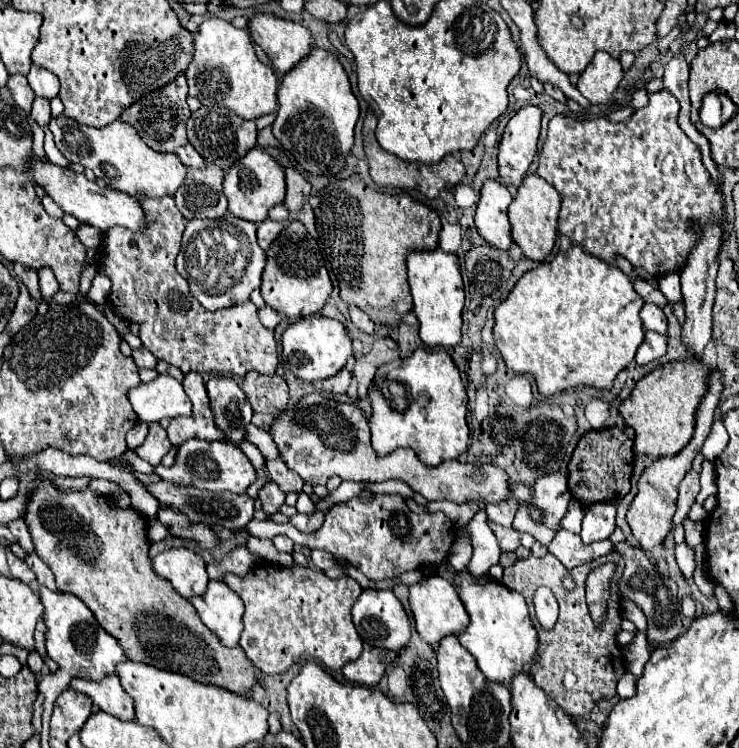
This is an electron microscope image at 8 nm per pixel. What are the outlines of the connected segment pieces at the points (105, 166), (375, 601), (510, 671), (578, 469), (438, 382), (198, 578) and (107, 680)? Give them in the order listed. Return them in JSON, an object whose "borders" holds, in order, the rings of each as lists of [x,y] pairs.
{"borders":[[[[59,115],[49,121],[49,129],[53,133],[57,149],[71,161],[79,163],[85,169],[91,169],[97,179],[103,179],[111,189],[123,191],[127,195],[143,193],[147,197],[163,197],[163,195],[175,195],[175,191],[185,181],[185,167],[179,163],[179,157],[167,155],[167,153],[155,153],[151,147],[139,139],[139,133],[121,119],[115,119],[113,123],[105,127],[87,127],[83,123],[77,123],[75,119],[67,115]]],[[[363,589],[351,609],[351,617],[353,617],[359,637],[371,647],[385,647],[397,653],[409,643],[411,623],[401,601],[393,595],[391,589]]],[[[467,569],[455,573],[455,589],[469,613],[469,625],[459,633],[461,645],[475,657],[483,675],[491,681],[511,685],[515,673],[529,673],[529,665],[537,655],[537,631],[529,619],[525,599],[489,577],[471,577]]],[[[605,427],[585,433],[569,461],[569,491],[583,507],[593,503],[613,503],[629,493],[629,477],[633,469],[633,439],[631,427]]],[[[419,347],[409,357],[381,365],[367,395],[373,407],[369,417],[371,443],[379,455],[409,447],[423,465],[437,467],[447,459],[459,459],[467,451],[467,395],[459,369],[447,351]]],[[[187,547],[169,549],[169,551],[159,553],[153,559],[153,569],[163,579],[171,581],[175,591],[183,595],[185,599],[203,595],[209,583],[205,561],[201,559],[199,553]]],[[[115,673],[105,675],[103,681],[89,681],[83,677],[75,677],[69,685],[71,685],[71,689],[75,689],[79,693],[89,695],[101,711],[111,713],[123,721],[135,719],[133,699],[125,693],[125,689],[121,687],[119,677]]]]}

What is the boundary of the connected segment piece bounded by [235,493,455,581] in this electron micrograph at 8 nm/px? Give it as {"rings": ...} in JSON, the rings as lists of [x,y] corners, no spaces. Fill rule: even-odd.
{"rings":[[[375,493],[373,499],[363,501],[359,495],[345,503],[337,503],[325,513],[323,525],[313,533],[301,533],[291,523],[273,523],[273,521],[257,521],[253,519],[247,527],[235,531],[245,530],[255,537],[275,537],[287,535],[293,543],[305,545],[309,549],[325,549],[335,559],[351,563],[357,567],[365,577],[373,581],[395,579],[405,571],[423,569],[431,565],[439,565],[455,541],[455,525],[443,513],[429,515],[427,519],[407,519],[405,517],[405,499],[401,495],[379,495]]]}

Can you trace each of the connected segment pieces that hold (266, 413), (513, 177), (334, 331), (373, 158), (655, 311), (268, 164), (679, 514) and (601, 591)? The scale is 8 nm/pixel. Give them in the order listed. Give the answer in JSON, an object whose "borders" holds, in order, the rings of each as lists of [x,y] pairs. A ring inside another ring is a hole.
{"borders":[[[[249,371],[243,377],[243,391],[253,407],[253,423],[265,431],[273,417],[287,405],[287,383],[279,375],[261,375]]],[[[527,105],[519,109],[507,123],[501,143],[499,143],[499,181],[505,185],[521,185],[523,175],[527,173],[539,137],[541,109],[535,105]]],[[[323,315],[303,317],[291,323],[281,335],[281,347],[281,365],[301,381],[323,381],[327,377],[333,377],[353,355],[351,339],[347,337],[345,327],[337,319],[329,319]]],[[[369,111],[365,115],[363,121],[363,141],[365,141],[365,155],[367,155],[367,163],[369,163],[369,171],[371,171],[371,179],[377,185],[383,187],[392,187],[397,189],[417,189],[427,197],[437,197],[441,191],[449,191],[453,187],[457,187],[463,177],[465,177],[465,167],[459,159],[455,159],[453,155],[447,155],[441,163],[435,165],[425,165],[418,162],[401,161],[399,157],[387,153],[381,149],[381,145],[375,139],[375,127],[377,127],[377,119],[375,113]]],[[[645,303],[639,311],[639,317],[641,317],[641,323],[645,329],[653,329],[661,335],[667,333],[667,319],[665,319],[661,307],[657,307],[653,303]]],[[[253,147],[243,159],[231,165],[225,175],[223,189],[229,199],[229,211],[233,215],[251,223],[261,223],[267,219],[267,211],[285,199],[285,173],[269,153],[265,153],[261,147]]],[[[687,471],[687,475],[683,477],[683,481],[679,483],[679,497],[677,497],[677,511],[673,515],[673,527],[681,525],[681,521],[687,517],[691,505],[695,503],[697,493],[701,491],[699,485],[699,473],[697,471]]],[[[607,563],[595,571],[591,571],[587,579],[587,605],[595,623],[603,623],[605,605],[609,599],[609,579],[613,577],[613,563]]]]}

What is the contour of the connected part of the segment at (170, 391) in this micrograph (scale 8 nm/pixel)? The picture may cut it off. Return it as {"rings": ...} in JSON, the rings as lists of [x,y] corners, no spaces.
{"rings":[[[157,375],[149,383],[139,383],[127,393],[137,417],[145,423],[161,421],[163,417],[191,415],[191,401],[183,385],[171,375]]]}

